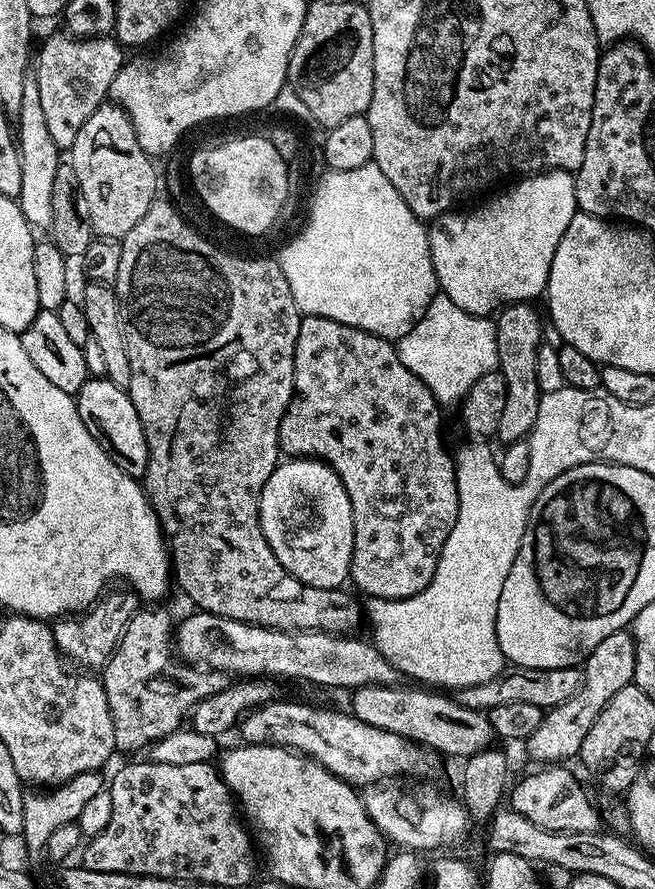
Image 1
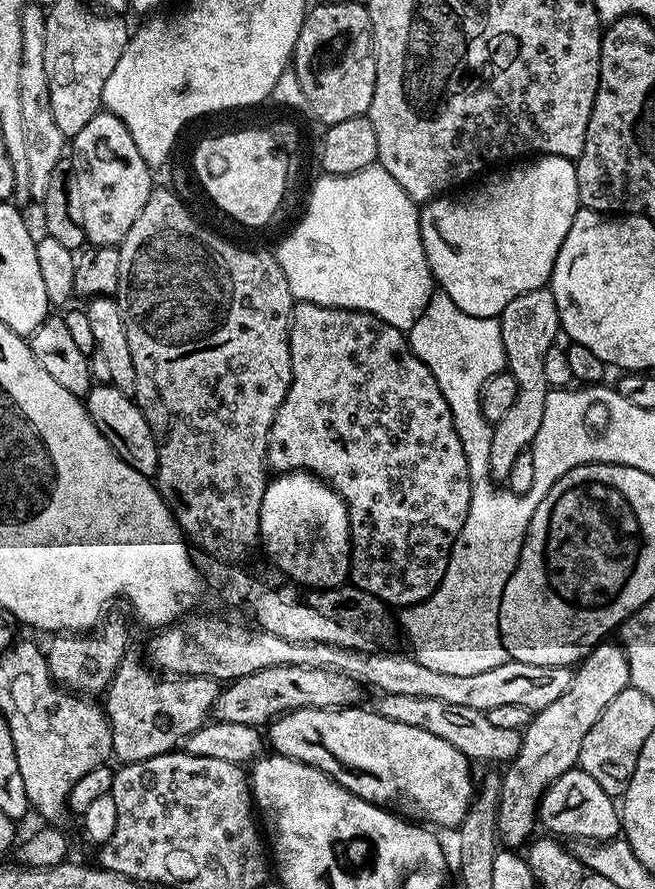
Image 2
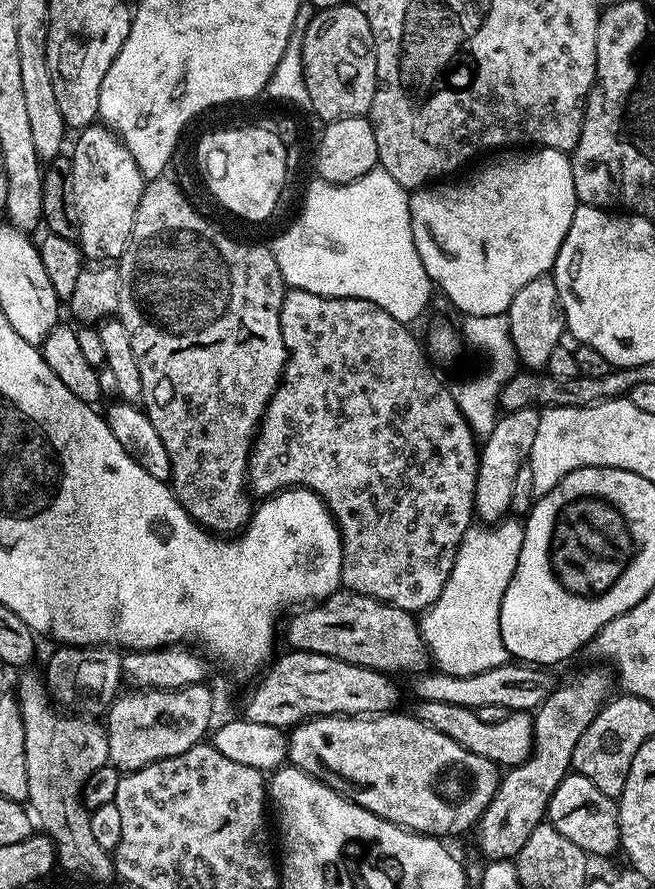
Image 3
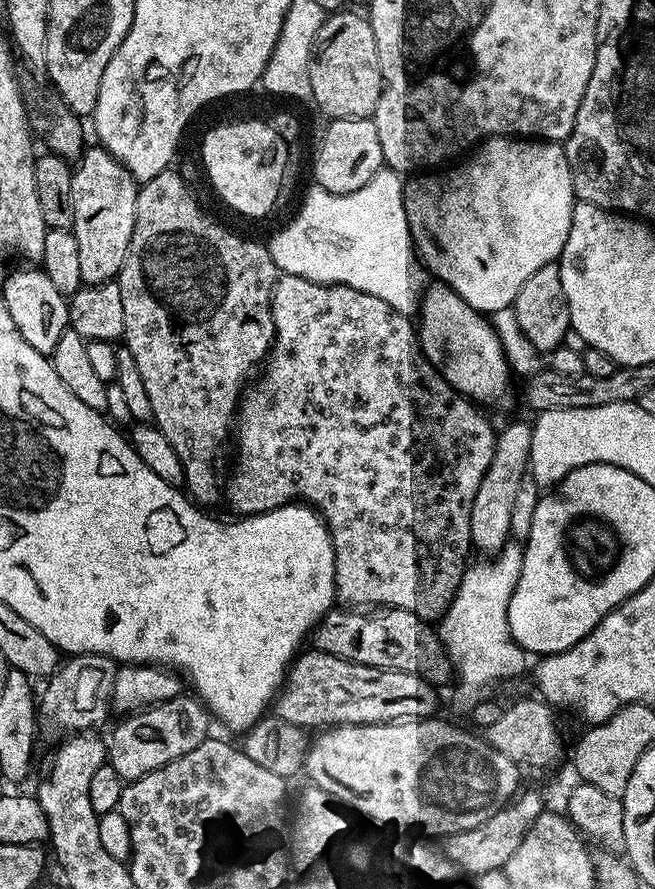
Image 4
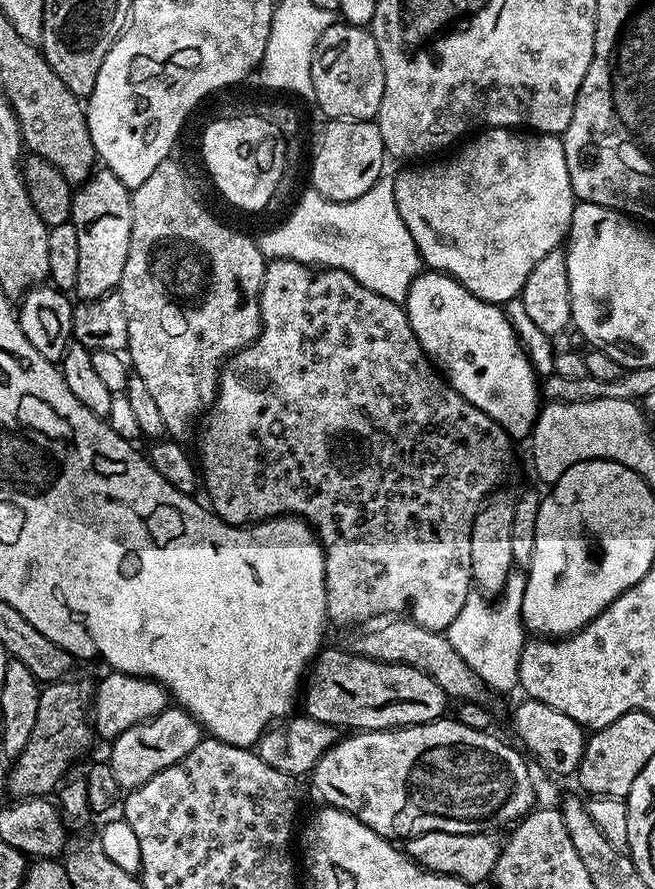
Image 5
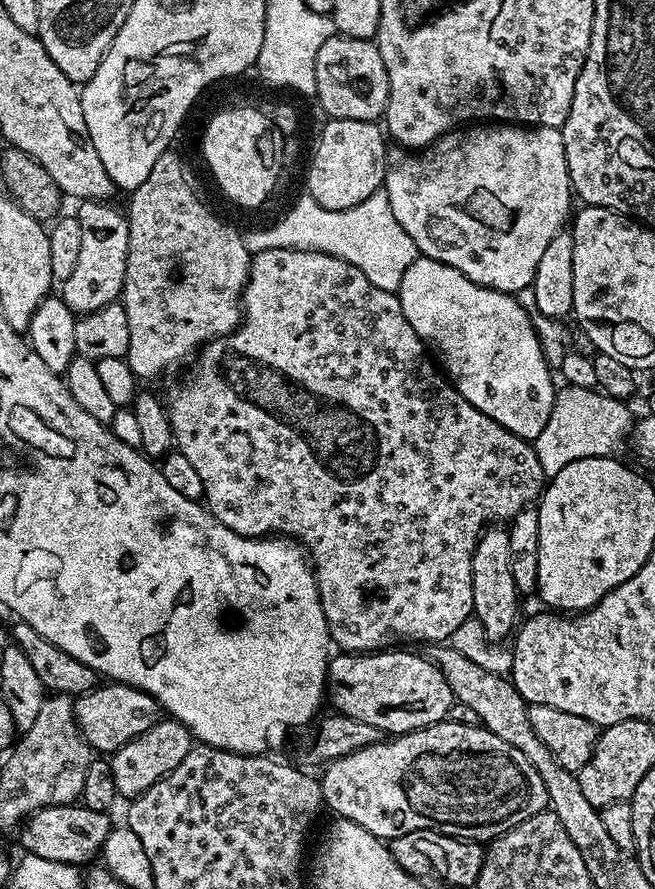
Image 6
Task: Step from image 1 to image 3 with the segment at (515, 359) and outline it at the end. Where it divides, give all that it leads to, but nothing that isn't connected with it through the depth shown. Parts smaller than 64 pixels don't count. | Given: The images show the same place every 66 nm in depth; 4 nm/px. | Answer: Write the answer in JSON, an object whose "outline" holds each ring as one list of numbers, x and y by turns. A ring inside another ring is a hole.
{"outline":[[547,275,534,278,534,282,526,282,526,286,514,294,514,302,510,302,506,315,519,363,528,370,547,369,550,354,561,347,563,340,560,339,566,336,564,311,558,298,556,281],[539,407,523,408,513,412,505,412,493,423,488,436,483,437,479,445,480,465,476,479,475,515,484,522,500,522,509,515,514,494,514,478,518,478,518,470,529,463,534,450,534,438,538,438,540,425]]}

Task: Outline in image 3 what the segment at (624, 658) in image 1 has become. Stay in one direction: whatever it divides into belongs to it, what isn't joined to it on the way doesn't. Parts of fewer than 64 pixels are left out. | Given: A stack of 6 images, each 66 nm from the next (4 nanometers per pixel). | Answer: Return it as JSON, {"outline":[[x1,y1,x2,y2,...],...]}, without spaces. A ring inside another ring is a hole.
{"outline":[[607,667,604,668,588,668,570,684,561,683,546,698,546,702,535,709,532,755,517,768,509,768,501,775,494,798,474,829,476,844,481,852,479,855,485,861,515,861,530,834,547,817,549,800,554,790,570,775,578,738,586,734,586,726,594,722,600,709,613,695,613,673]]}

